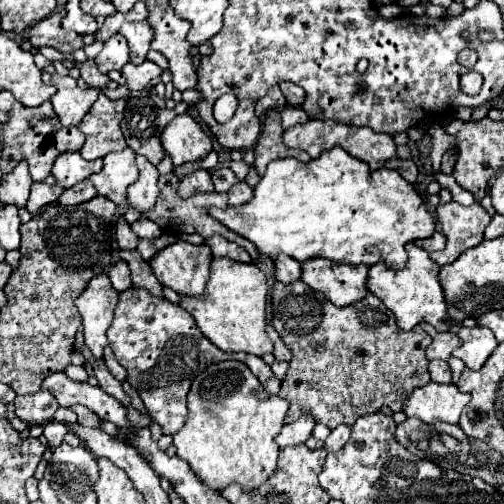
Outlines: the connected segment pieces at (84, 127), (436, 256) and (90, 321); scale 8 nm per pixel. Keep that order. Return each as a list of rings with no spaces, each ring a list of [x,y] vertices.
[[[100,93],[98,101],[84,115],[78,127],[86,135],[86,143],[80,149],[80,155],[86,161],[106,157],[108,153],[122,151],[126,147],[124,135],[120,131],[124,107],[126,107],[126,99],[112,101],[104,93]]]
[[[456,201],[438,207],[438,225],[446,235],[446,247],[442,251],[430,251],[432,261],[438,265],[448,265],[456,261],[466,249],[476,247],[484,241],[484,229],[492,217],[484,211],[480,203],[464,207]]]
[[[102,273],[86,285],[84,293],[74,303],[82,315],[84,343],[88,349],[98,351],[94,359],[102,359],[102,349],[108,345],[106,329],[112,323],[112,311],[118,303],[118,291],[112,289],[110,279]]]

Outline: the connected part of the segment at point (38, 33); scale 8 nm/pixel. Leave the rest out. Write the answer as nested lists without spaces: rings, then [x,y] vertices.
[[[65,11],[53,12],[50,16],[46,17],[44,21],[38,21],[34,27],[30,27],[30,37],[28,41],[34,45],[34,47],[54,47],[54,49],[60,49],[62,47],[62,41],[58,41],[62,37],[62,25],[61,20],[65,16]]]

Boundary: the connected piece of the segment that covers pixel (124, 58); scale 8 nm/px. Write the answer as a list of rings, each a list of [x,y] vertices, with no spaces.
[[[112,35],[110,41],[104,43],[104,49],[96,57],[96,67],[100,73],[110,73],[114,69],[122,69],[128,63],[128,43],[122,35]]]

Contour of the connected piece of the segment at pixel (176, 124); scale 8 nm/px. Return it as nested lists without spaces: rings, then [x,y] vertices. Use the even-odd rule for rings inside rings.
[[[188,113],[176,115],[160,133],[166,153],[172,155],[174,165],[198,161],[212,151],[212,137]]]

